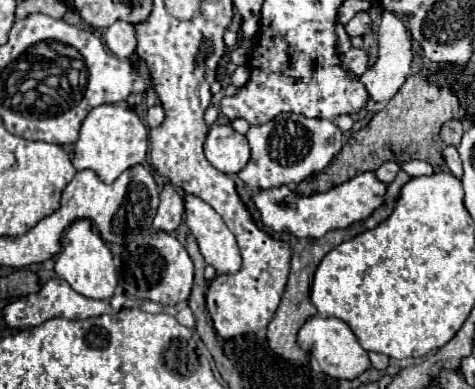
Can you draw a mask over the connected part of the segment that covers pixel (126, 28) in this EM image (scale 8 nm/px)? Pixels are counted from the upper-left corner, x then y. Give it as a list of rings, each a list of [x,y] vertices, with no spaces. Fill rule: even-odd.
[[[116,21],[114,25],[108,27],[106,35],[106,45],[116,57],[130,57],[136,49],[136,33],[134,25],[126,21]]]

